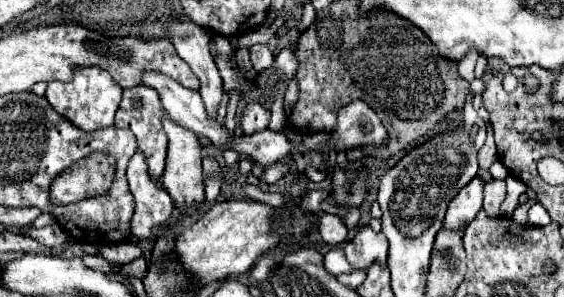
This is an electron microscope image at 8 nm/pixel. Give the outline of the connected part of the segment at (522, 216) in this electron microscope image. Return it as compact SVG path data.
M529 199L529 201L516 207L512 215L512 220L515 220L515 222L519 224L525 225L528 222L528 210L535 202L536 200Z

